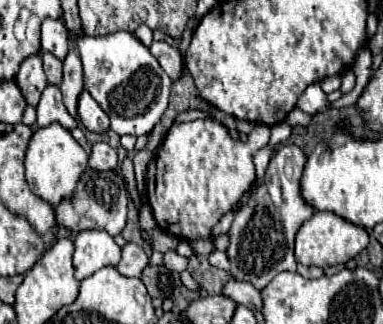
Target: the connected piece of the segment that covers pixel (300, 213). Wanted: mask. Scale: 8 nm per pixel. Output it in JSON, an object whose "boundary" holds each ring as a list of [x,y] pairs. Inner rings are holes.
{"boundary":[[[295,144],[277,148],[277,156],[269,162],[263,184],[255,190],[253,198],[235,214],[231,224],[231,244],[227,248],[231,270],[237,280],[251,282],[263,290],[279,272],[295,272],[297,262],[293,256],[293,240],[299,226],[315,214],[315,208],[301,196],[301,174],[307,164],[305,152]]]}

